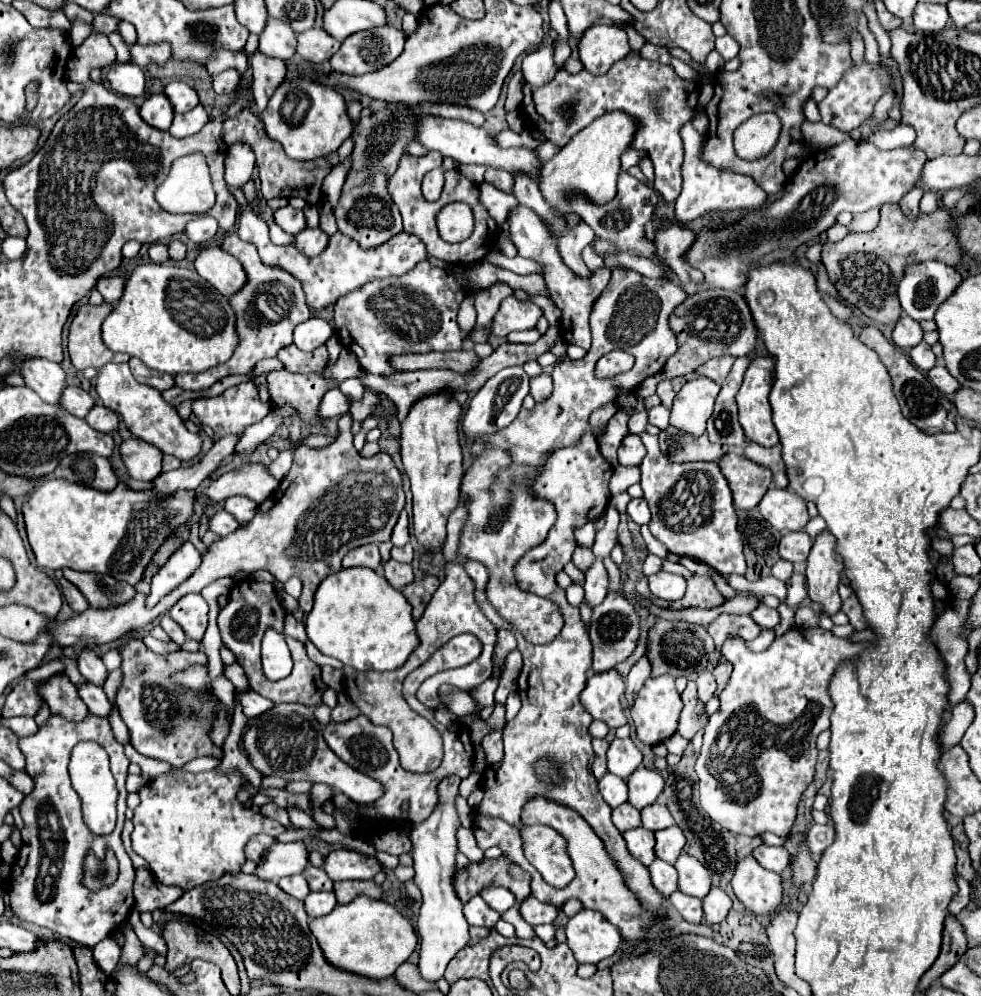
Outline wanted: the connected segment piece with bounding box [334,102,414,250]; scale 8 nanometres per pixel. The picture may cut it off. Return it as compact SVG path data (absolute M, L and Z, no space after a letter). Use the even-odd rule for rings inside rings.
M390 102L382 110L356 124L356 146L352 152L352 170L342 188L340 202L334 210L338 230L356 240L362 248L376 248L402 232L402 218L386 192L388 174L396 172L404 146L414 140L414 120L402 102Z

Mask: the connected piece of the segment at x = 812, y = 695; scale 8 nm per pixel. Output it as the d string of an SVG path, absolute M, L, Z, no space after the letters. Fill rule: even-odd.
M792 628L782 638L776 638L764 652L750 652L742 638L726 640L722 646L722 656L732 660L734 670L728 686L720 692L720 708L710 716L702 752L696 762L700 802L704 812L732 834L756 836L760 832L772 832L776 836L786 836L796 818L796 806L800 794L814 778L816 764L816 738L822 730L830 728L832 700L828 696L830 676L854 656L860 656L870 644L850 642L838 638L822 628Z

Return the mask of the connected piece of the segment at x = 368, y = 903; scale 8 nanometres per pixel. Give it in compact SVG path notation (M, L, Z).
M356 896L346 906L338 904L328 916L314 918L310 930L330 966L370 980L386 980L392 976L394 970L410 958L418 942L412 924L392 904L366 896Z

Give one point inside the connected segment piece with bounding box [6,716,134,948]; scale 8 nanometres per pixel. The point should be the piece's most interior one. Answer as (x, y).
(44, 886)

